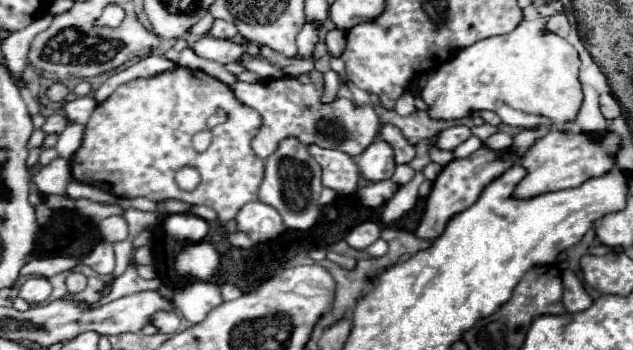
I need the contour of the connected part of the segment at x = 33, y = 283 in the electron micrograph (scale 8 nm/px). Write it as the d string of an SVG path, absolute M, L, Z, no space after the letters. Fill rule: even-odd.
M43 276L27 278L19 288L19 296L29 304L41 304L49 298L49 294L51 294L51 284Z

